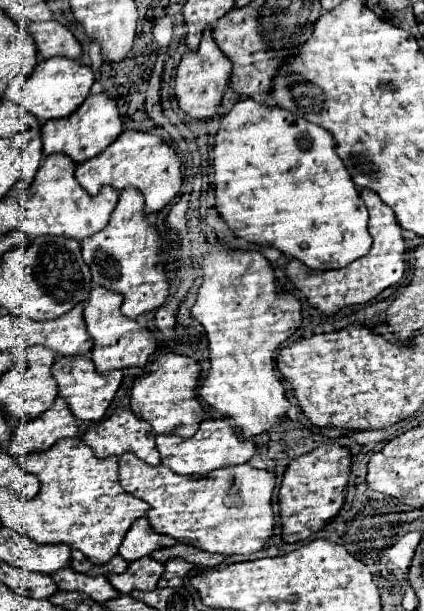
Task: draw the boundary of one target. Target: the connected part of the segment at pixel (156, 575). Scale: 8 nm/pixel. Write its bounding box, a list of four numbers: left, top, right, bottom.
[108,557,164,593]

